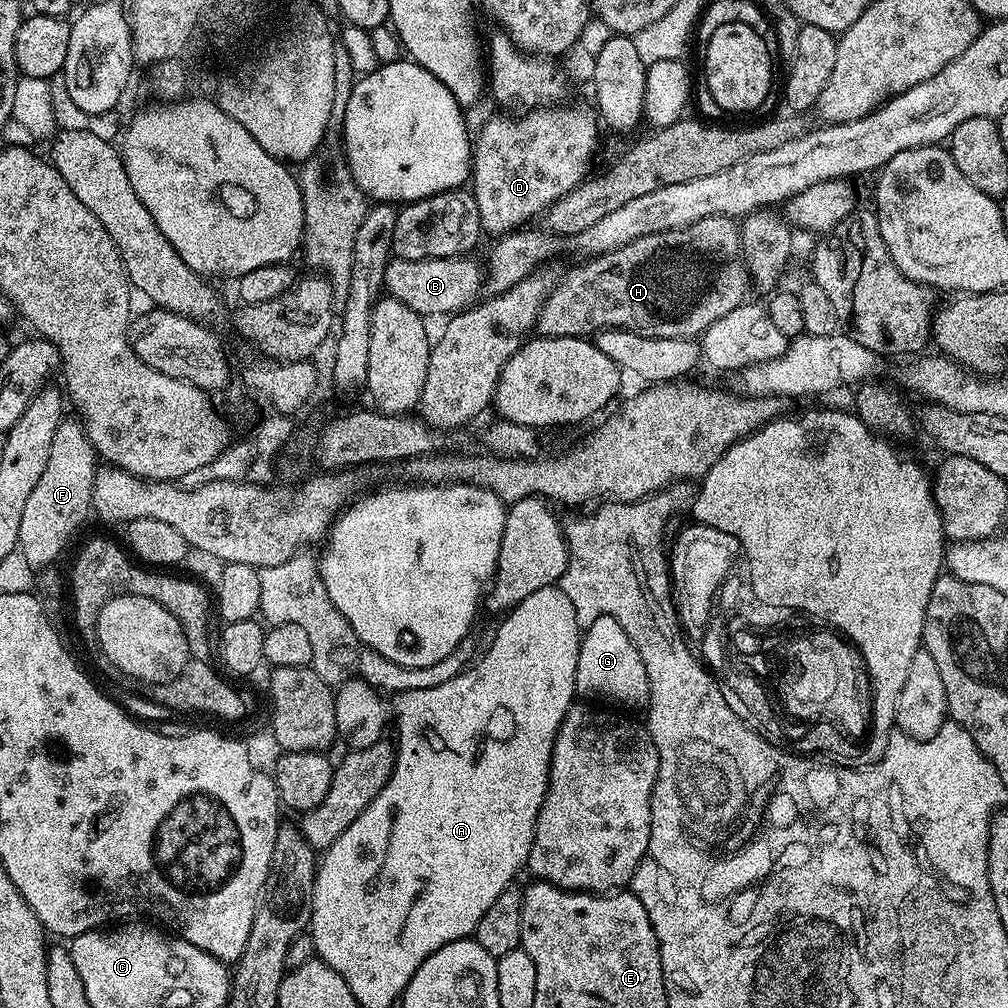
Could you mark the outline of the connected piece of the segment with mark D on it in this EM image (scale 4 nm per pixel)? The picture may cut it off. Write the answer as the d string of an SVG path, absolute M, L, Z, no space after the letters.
M580 104L577 108L568 106L548 106L543 110L528 110L521 120L511 120L508 116L497 114L486 122L486 126L474 136L472 149L472 170L470 191L476 199L480 227L492 238L499 238L509 232L525 227L527 220L543 217L548 207L557 204L566 194L589 179L592 159L600 148L601 121L591 107Z

